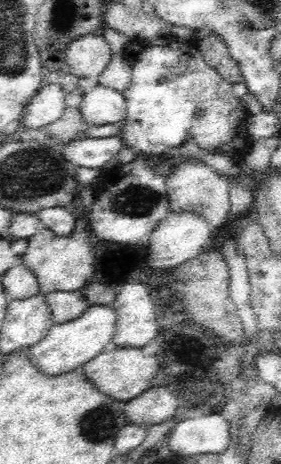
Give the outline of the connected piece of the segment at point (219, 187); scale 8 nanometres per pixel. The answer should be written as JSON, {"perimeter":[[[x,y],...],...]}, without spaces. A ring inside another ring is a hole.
{"perimeter":[[[190,159],[189,162],[177,166],[166,176],[166,187],[170,212],[194,212],[202,216],[212,228],[223,226],[231,216],[229,177],[202,161]]]}

